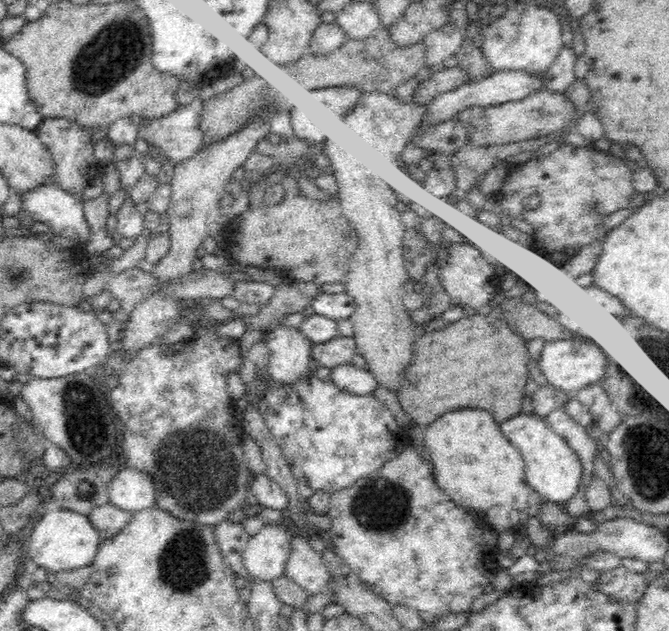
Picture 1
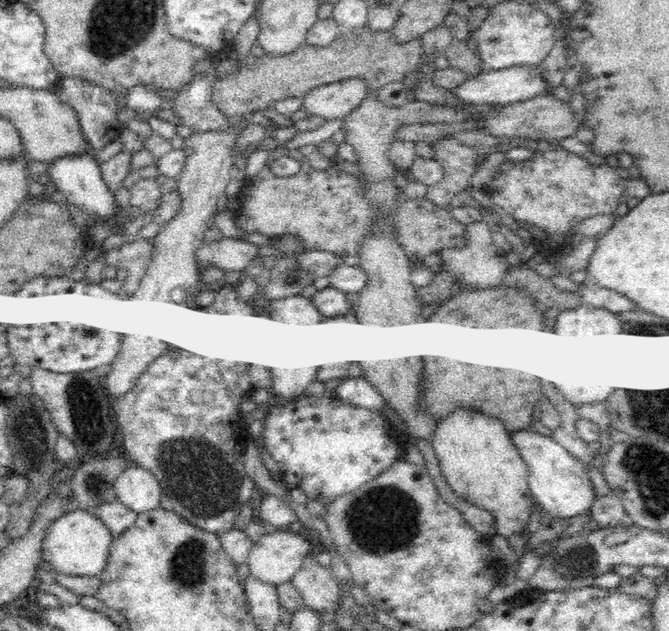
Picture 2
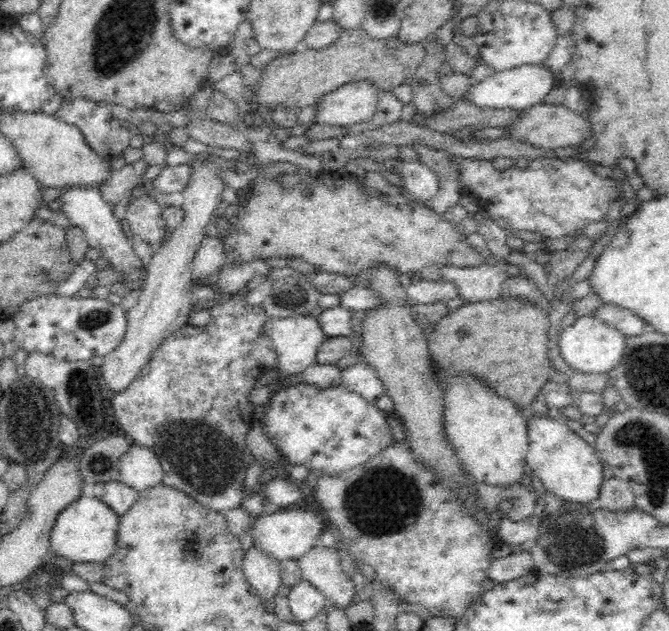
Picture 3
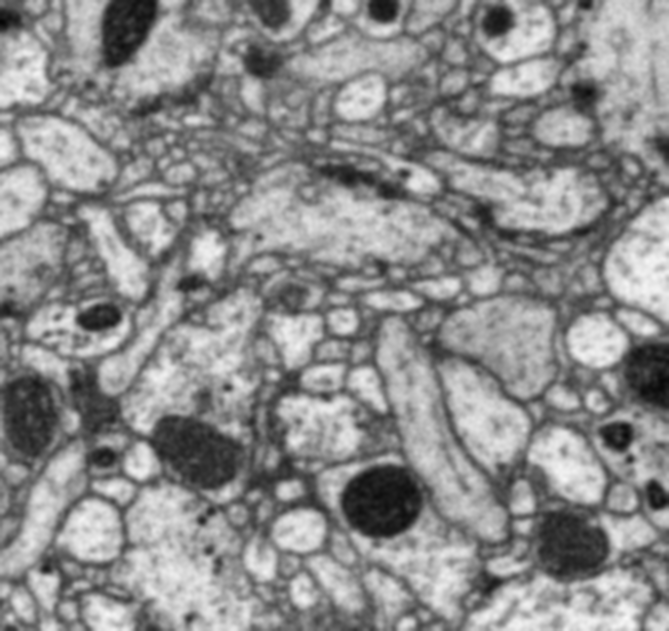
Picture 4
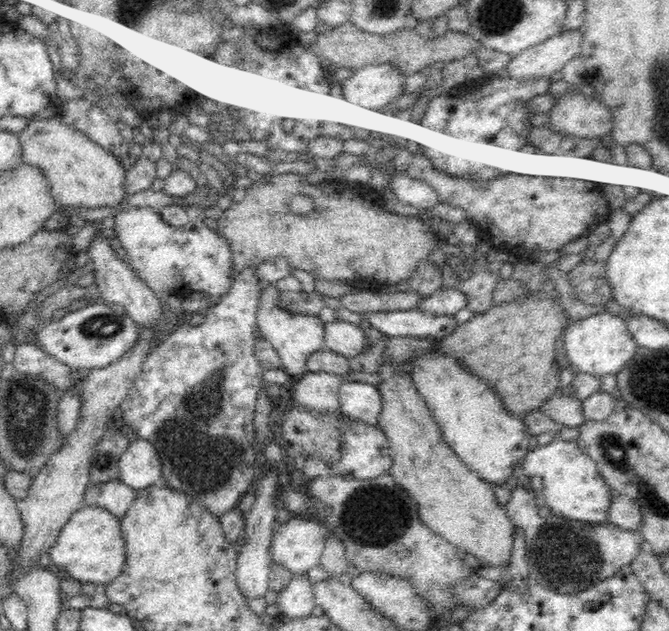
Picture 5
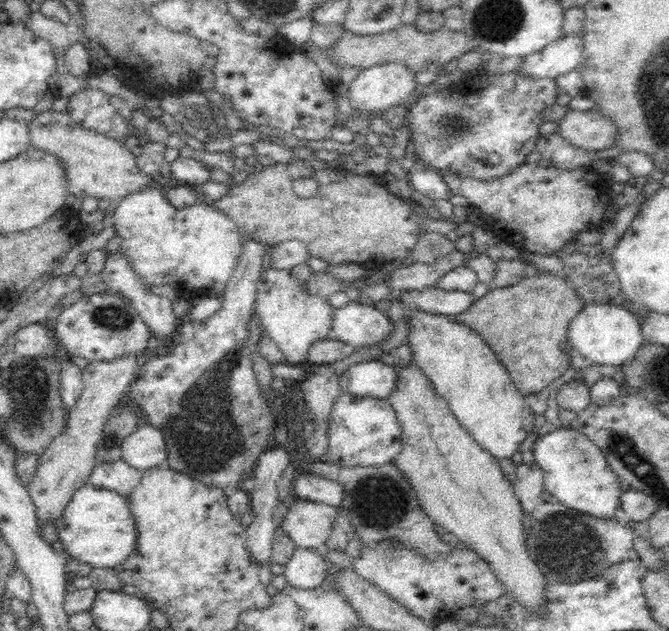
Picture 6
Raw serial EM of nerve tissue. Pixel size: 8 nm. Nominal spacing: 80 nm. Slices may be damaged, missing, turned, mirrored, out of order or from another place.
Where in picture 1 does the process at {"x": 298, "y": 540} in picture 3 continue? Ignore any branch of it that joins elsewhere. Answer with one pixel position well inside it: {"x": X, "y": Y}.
{"x": 266, "y": 554}

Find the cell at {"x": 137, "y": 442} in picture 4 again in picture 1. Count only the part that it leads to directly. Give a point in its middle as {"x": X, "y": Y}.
{"x": 132, "y": 489}

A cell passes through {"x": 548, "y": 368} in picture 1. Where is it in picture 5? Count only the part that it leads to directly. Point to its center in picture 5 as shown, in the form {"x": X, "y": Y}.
{"x": 602, "y": 345}

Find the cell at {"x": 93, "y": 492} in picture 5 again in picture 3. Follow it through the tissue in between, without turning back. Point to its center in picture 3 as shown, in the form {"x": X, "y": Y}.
{"x": 120, "y": 498}

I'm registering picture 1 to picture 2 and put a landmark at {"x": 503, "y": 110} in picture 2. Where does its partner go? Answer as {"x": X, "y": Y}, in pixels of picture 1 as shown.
{"x": 511, "y": 109}

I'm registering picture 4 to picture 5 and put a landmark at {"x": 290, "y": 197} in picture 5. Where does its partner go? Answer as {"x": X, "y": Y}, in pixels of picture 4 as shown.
{"x": 295, "y": 182}

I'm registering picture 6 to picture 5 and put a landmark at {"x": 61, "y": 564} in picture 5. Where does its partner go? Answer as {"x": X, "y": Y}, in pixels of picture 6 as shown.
{"x": 67, "y": 548}

